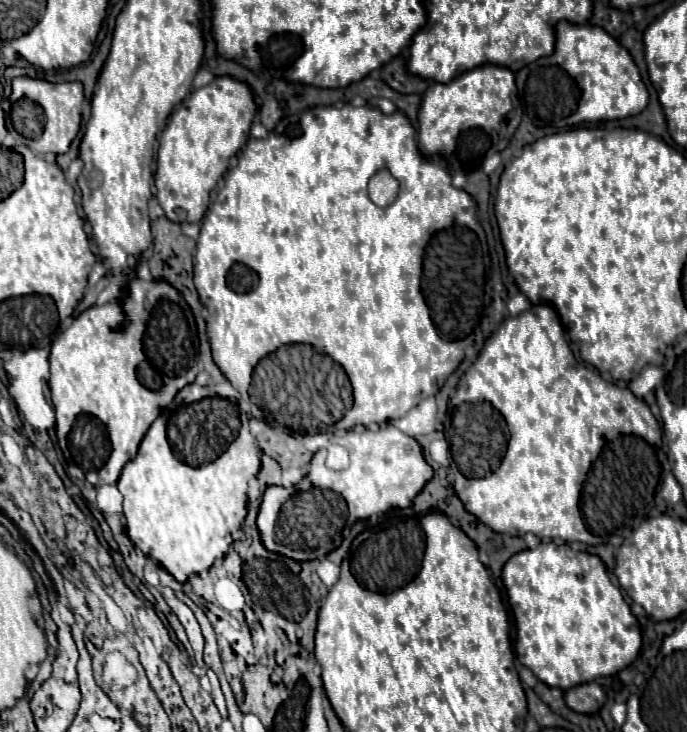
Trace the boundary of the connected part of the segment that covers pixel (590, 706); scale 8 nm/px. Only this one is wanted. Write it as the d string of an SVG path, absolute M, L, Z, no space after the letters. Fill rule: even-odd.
M587 682L587 684L579 684L575 688L565 690L565 702L575 712L597 714L597 710L605 702L605 692L603 692L603 688L599 684ZM597 702L599 702L599 708L597 708Z

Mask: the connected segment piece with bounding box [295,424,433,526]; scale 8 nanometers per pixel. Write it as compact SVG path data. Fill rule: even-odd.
M358 424L349 430L353 430L353 432L349 432L345 436L333 436L333 442L337 442L337 444L341 444L341 446L345 446L349 450L349 454L351 454L349 468L341 470L341 472L329 470L325 466L327 450L319 450L310 462L307 476L295 488L301 491L308 491L317 487L319 489L332 490L343 496L349 512L348 526L351 526L356 520L367 520L373 514L385 514L391 508L409 508L413 504L413 498L423 490L423 484L427 484L427 480L431 480L431 476L433 476L433 468L425 462L425 458L421 454L421 446L417 444L417 440L407 436L407 434L403 434L401 430L397 430L391 424L389 426L374 424L369 427Z

